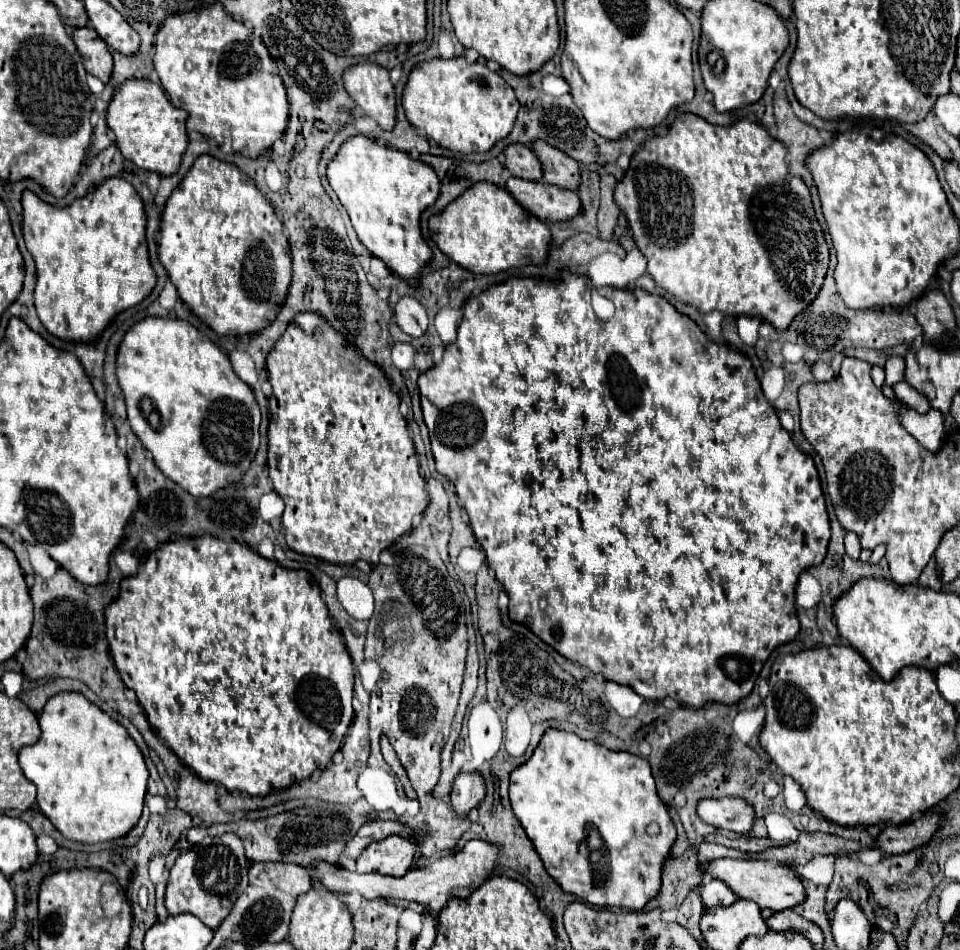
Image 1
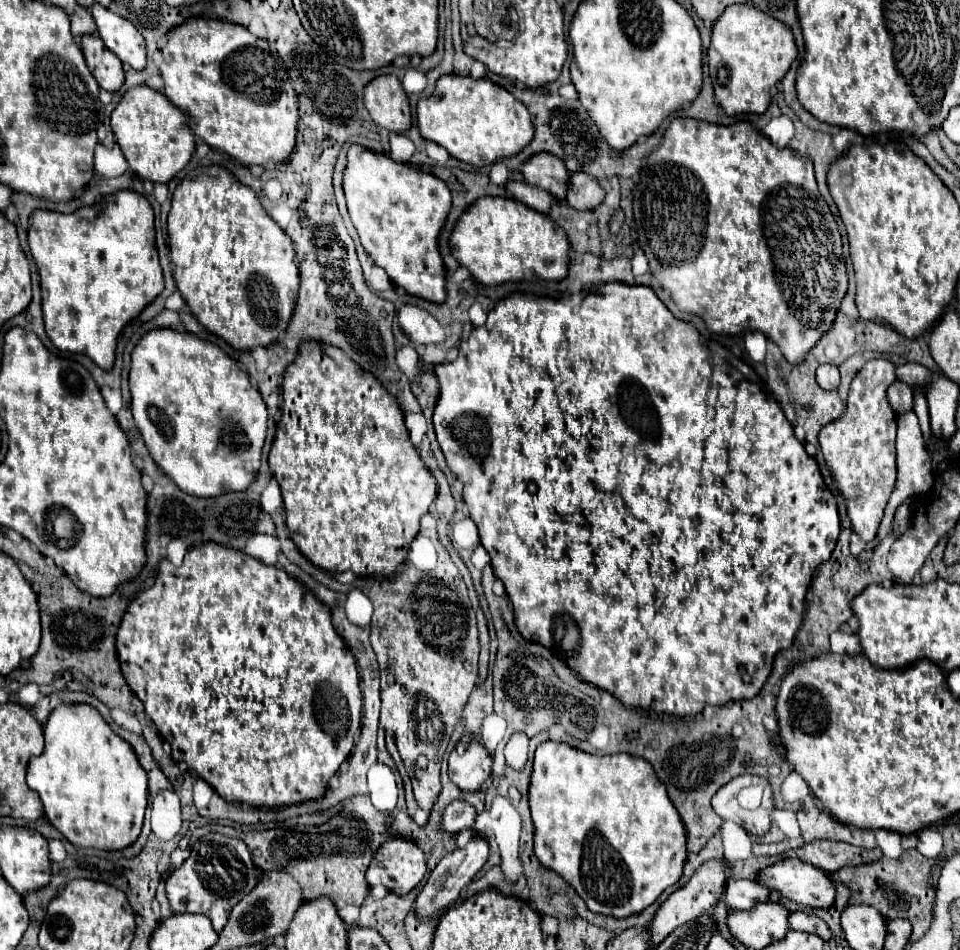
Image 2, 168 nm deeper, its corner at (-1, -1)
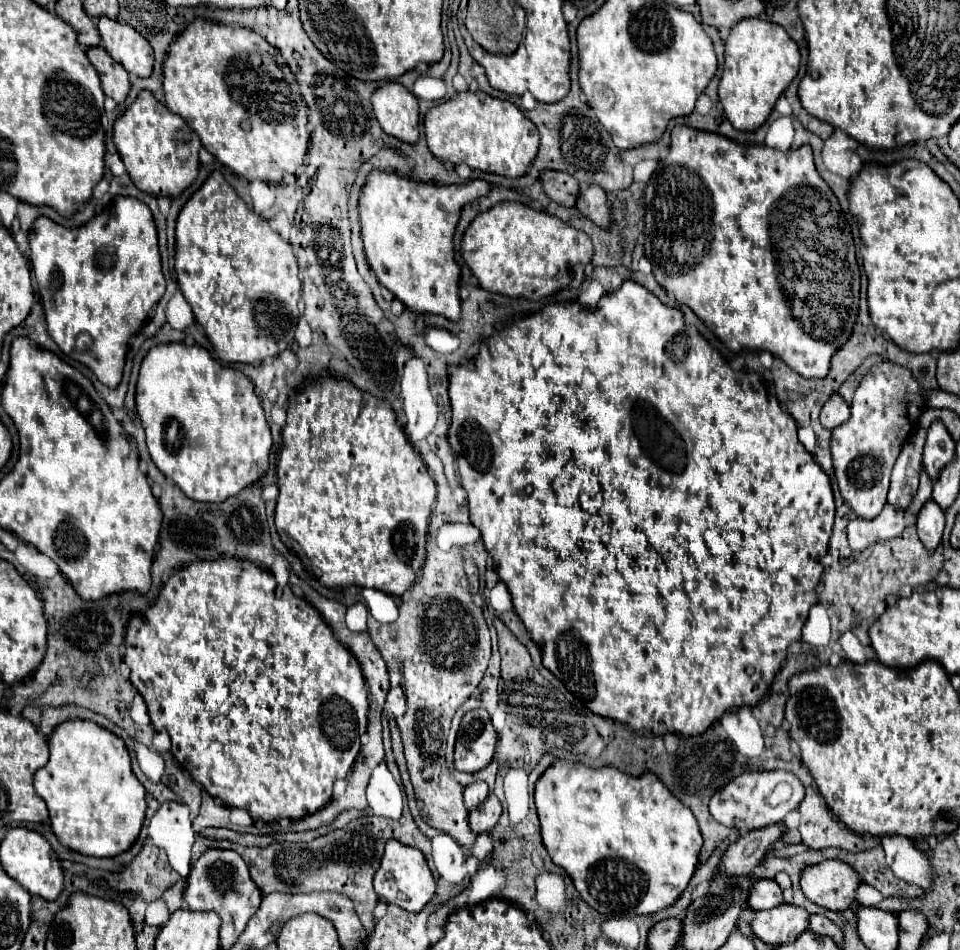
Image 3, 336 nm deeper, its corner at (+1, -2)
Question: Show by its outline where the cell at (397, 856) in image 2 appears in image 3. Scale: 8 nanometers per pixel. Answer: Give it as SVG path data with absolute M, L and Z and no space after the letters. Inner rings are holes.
M389 840L385 844L385 854L383 854L381 866L373 876L373 888L381 900L395 904L407 912L419 912L433 898L435 880L427 866L427 860L419 848L405 846L399 840Z

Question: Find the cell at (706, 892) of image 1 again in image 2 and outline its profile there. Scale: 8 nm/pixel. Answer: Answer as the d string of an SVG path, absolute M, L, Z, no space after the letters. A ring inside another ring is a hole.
M729 879L723 901L729 909L753 909L753 905L769 901L769 889L749 879Z

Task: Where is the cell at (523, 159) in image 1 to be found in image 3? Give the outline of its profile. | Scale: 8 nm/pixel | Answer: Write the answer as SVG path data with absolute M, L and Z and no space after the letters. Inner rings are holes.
M545 170L539 176L539 182L543 184L545 194L561 204L561 206L573 206L577 200L577 192L579 192L579 184L575 178L571 178L571 174L567 172L555 172L555 170Z

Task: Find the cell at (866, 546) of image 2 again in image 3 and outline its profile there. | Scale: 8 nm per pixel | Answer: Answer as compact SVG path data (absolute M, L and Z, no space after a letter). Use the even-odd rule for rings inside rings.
M885 504L883 512L877 518L873 518L871 522L863 522L859 518L851 520L849 526L847 526L851 550L863 552L863 550L875 546L881 540L897 538L905 528L903 516L905 514L901 510L893 508L891 504Z

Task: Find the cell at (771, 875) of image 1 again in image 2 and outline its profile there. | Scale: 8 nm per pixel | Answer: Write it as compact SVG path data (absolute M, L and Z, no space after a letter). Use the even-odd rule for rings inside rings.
M785 859L767 867L757 881L811 909L829 909L835 901L835 883L829 873L799 859Z

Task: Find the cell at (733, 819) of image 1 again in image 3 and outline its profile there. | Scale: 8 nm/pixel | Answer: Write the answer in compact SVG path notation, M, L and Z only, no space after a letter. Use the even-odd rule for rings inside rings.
M785 770L745 772L733 778L721 792L717 792L711 798L709 810L717 822L745 834L749 830L757 830L757 828L783 822L785 816L799 806L803 796L805 796L805 790L791 772L785 772Z

